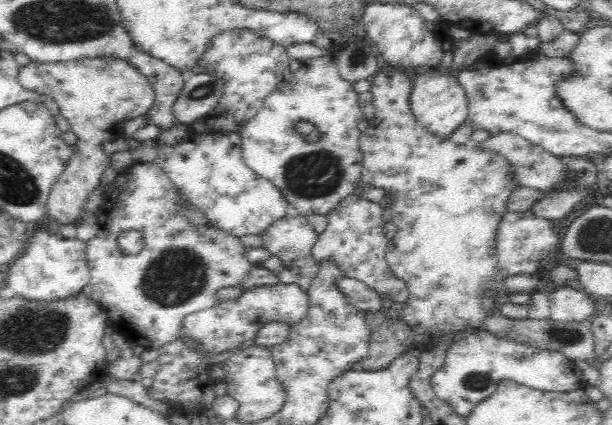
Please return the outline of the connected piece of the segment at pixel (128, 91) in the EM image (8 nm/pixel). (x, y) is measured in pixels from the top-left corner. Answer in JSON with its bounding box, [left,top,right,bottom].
[16,57,155,225]

